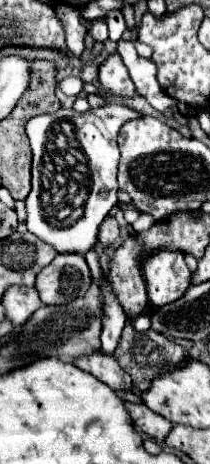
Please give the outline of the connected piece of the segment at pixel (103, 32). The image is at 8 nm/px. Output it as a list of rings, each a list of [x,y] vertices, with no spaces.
[[[98,17],[98,19],[92,19],[90,23],[92,23],[92,25],[88,27],[88,33],[92,33],[92,37],[94,37],[96,41],[104,43],[104,41],[108,39],[108,29],[106,29],[106,21],[104,21],[102,17]]]

